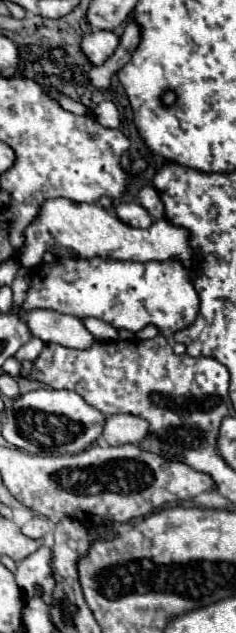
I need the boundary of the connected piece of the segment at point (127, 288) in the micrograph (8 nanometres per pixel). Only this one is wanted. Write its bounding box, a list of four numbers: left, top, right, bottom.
[22,258,200,338]

